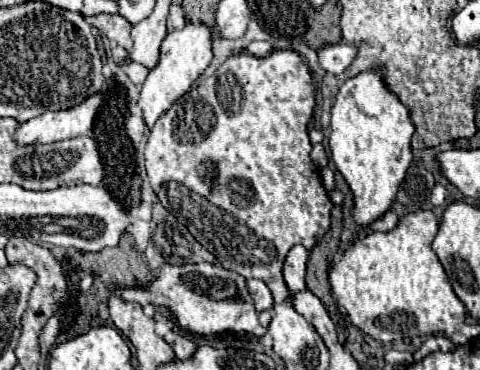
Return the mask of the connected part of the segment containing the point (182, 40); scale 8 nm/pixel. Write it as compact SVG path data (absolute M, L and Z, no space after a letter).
M186 23L182 29L176 29L166 35L166 39L162 41L162 49L160 49L160 63L148 73L148 79L142 85L142 93L138 101L138 105L144 111L144 119L148 127L152 127L156 119L164 111L168 111L168 107L180 95L184 95L190 89L190 85L206 71L212 57L214 57L212 29L204 23Z

